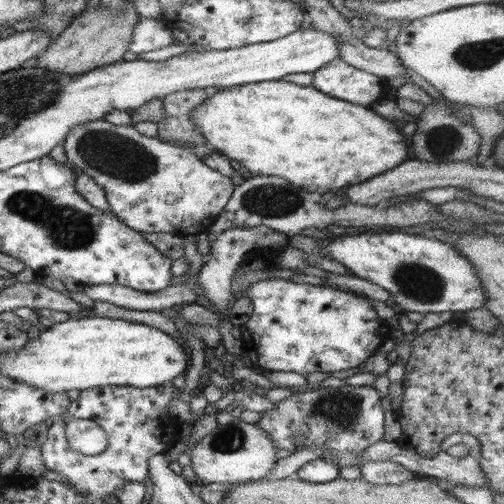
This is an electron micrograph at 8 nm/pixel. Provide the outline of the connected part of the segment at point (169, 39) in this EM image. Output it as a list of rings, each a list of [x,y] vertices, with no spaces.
[[[141,17],[134,25],[129,51],[140,55],[176,43],[172,28],[160,20]]]

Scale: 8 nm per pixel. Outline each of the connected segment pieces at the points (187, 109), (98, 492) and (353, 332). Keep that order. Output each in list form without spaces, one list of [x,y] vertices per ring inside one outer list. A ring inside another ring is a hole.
[[[212,87],[198,88],[197,90],[184,90],[168,94],[161,98],[164,117],[158,122],[157,137],[171,145],[194,146],[194,144],[206,144],[206,137],[196,129],[191,120],[195,109],[204,105],[210,96],[214,96],[218,89]]]
[[[166,385],[138,388],[135,386],[103,386],[81,390],[70,402],[68,414],[79,419],[97,422],[108,436],[108,446],[96,456],[84,456],[70,448],[65,438],[65,427],[50,425],[46,442],[41,446],[42,460],[48,470],[55,470],[80,493],[94,497],[116,495],[128,482],[144,482],[148,477],[148,459],[165,454],[168,442],[174,440],[177,419],[168,411],[168,404],[178,398],[178,389]]]
[[[266,279],[246,290],[253,304],[250,320],[239,326],[243,355],[252,367],[272,372],[340,372],[361,366],[392,337],[391,326],[378,316],[370,298],[328,287]]]

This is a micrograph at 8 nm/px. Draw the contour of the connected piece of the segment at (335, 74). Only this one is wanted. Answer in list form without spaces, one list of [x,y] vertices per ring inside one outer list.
[[[341,59],[314,73],[312,87],[328,96],[366,107],[388,93],[387,80],[357,70]]]

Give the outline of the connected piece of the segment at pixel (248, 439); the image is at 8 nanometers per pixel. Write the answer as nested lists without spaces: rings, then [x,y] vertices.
[[[238,418],[229,425],[219,425],[198,441],[189,450],[191,466],[195,475],[204,484],[236,484],[264,481],[270,478],[270,472],[278,458],[279,447],[272,443],[270,435],[260,429],[256,423],[248,423]]]

